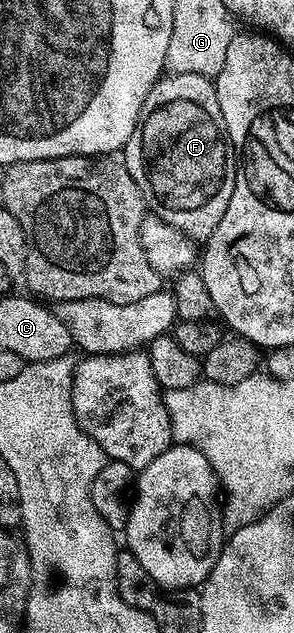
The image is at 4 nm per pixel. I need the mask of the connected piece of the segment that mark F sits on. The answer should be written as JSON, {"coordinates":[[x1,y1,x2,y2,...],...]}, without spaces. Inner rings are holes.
{"coordinates":[[199,73,162,74,161,78,158,79,155,86,151,89,149,96,145,99,145,110,138,118,131,137,126,141,123,154,127,169,139,189,139,193,145,198,146,208,152,214,163,217,163,221,167,221,167,225,175,225,175,229,187,233,189,239,208,241,211,233,215,233,215,225,219,225,219,221,223,221,223,213,227,213,227,205,231,201,231,193,235,193,235,181,237,180,237,157,233,150,233,145,229,141,227,121,223,121,223,109,219,109,219,97,217,96,214,80,210,76,200,75]]}

